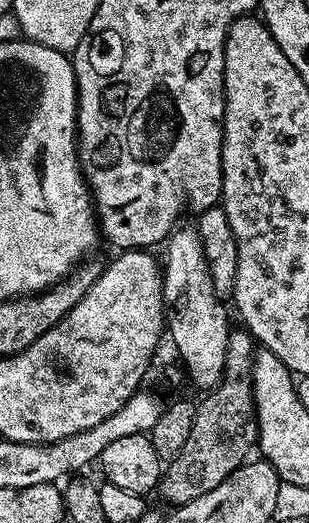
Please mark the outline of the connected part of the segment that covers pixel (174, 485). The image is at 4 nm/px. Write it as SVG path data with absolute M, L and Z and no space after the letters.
M244 329L230 330L227 337L227 361L223 369L223 377L213 387L204 392L205 395L197 403L195 413L195 426L191 428L191 434L179 449L179 453L173 459L164 464L161 472L159 492L163 498L173 507L187 505L187 501L195 501L195 497L203 497L203 493L211 493L215 485L227 481L231 473L240 469L242 463L250 458L249 450L254 450L257 441L257 410L253 400L253 357L255 354L255 340Z

